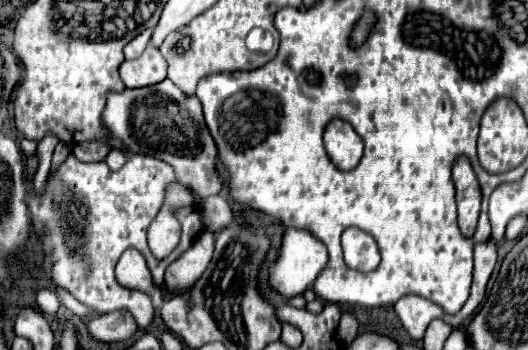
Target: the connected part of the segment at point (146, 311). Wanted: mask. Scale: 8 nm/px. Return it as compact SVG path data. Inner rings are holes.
M70 154L60 170L48 178L48 188L42 198L34 192L26 194L26 204L34 226L38 232L44 230L44 250L50 250L54 258L54 282L98 314L124 310L134 316L140 328L148 328L154 320L150 296L120 286L114 276L114 268L126 248L136 248L146 258L154 282L162 284L166 268L178 260L204 232L202 216L194 206L178 208L176 218L182 224L180 244L164 260L156 260L150 254L146 246L146 232L164 202L164 190L170 182L176 182L174 170L170 164L154 156L134 154L118 172L112 172L106 162L80 162L74 154Z

